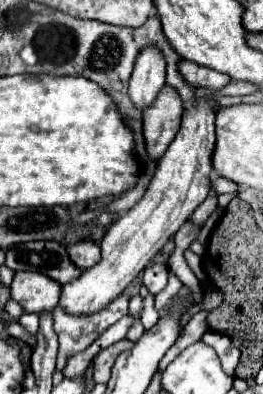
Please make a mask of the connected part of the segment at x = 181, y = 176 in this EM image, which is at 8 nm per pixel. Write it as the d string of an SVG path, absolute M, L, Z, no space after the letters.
M215 106L191 108L183 114L181 130L171 142L165 156L159 160L155 176L149 182L145 196L113 222L101 242L101 260L85 270L79 278L67 282L61 294L61 306L73 314L93 314L119 296L129 282L151 262L165 242L191 218L193 210L209 194L211 154L215 148Z

